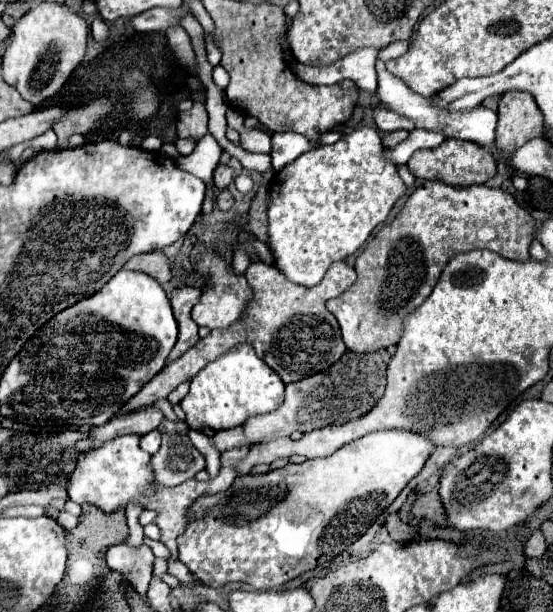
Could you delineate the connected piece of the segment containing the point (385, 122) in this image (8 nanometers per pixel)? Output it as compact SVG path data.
M374 109L374 121L378 125L380 131L390 133L390 131L398 131L398 129L412 129L412 121L404 119L404 115L396 115L394 111L388 109Z

